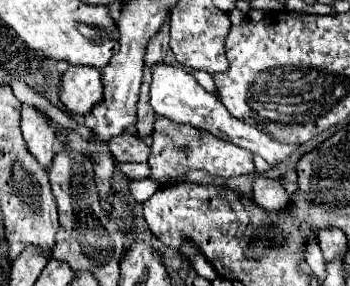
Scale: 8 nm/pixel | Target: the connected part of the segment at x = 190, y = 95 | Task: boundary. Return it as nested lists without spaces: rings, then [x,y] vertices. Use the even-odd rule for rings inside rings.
[[[156,65],[152,73],[152,87],[150,87],[150,105],[158,115],[164,115],[172,121],[178,123],[188,123],[194,125],[196,129],[206,129],[208,133],[214,133],[216,137],[222,137],[234,145],[240,145],[244,149],[250,149],[252,153],[264,157],[268,163],[278,165],[284,159],[288,159],[298,145],[288,145],[272,139],[268,133],[262,133],[260,129],[248,125],[246,121],[236,119],[234,115],[228,113],[228,109],[210,93],[206,93],[194,75],[182,67],[172,67],[172,65]]]

